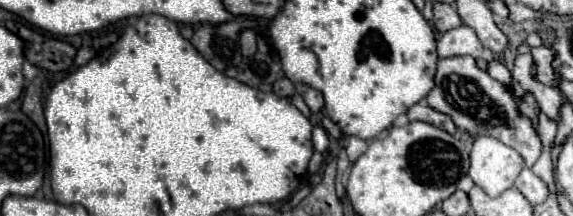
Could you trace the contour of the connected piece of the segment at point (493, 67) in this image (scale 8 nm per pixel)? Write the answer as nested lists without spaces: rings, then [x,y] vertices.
[[[490,59],[488,61],[488,75],[498,79],[500,83],[506,83],[506,85],[512,81],[512,73],[506,69],[506,65],[502,65],[500,59]]]

